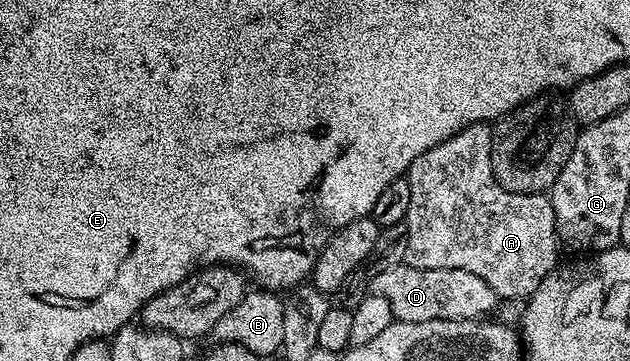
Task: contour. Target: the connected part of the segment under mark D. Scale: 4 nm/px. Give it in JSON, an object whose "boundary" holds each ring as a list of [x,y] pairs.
{"boundary":[[[404,264],[379,272],[371,287],[372,293],[383,296],[391,304],[394,319],[399,322],[419,320],[471,320],[484,319],[497,308],[495,288],[463,268],[411,268]]]}

